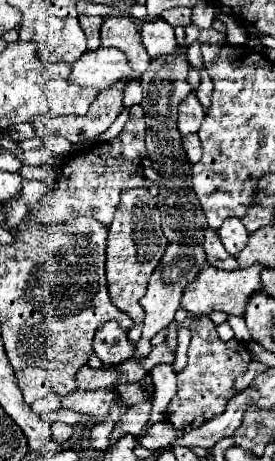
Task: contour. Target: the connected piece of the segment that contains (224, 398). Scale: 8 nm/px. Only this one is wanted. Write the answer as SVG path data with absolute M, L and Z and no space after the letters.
M203 316L189 330L191 330L191 344L187 352L189 360L185 370L177 374L177 394L167 406L167 420L175 426L175 430L185 430L199 416L209 420L223 414L227 402L235 396L233 388L235 378L243 374L251 362L247 346L237 342L235 338L227 342L219 340L215 324L207 316Z

